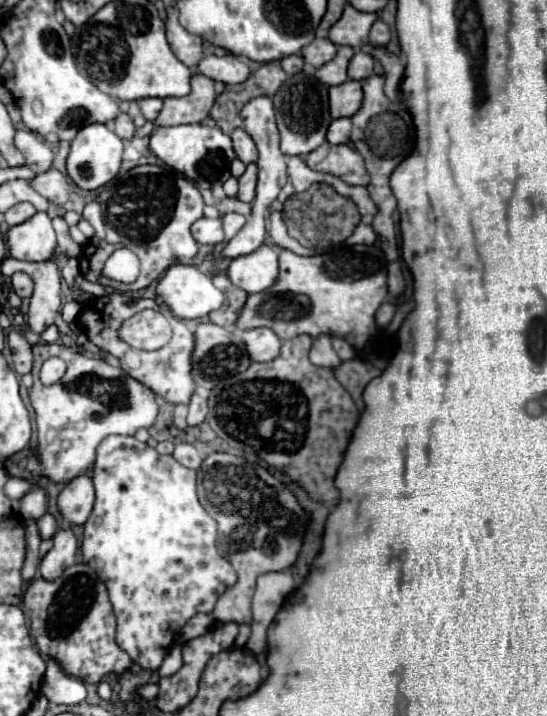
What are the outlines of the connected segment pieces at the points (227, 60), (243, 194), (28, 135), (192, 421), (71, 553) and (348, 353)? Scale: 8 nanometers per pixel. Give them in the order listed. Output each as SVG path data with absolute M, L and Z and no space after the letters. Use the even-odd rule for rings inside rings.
M206 55L198 63L198 73L206 75L214 81L222 81L226 85L236 85L236 83L244 83L248 79L250 67L236 55L224 55L224 57Z
M250 163L244 175L238 179L238 199L244 203L252 203L254 195L256 195L256 165Z
M28 129L16 131L16 147L22 151L22 155L26 157L26 165L34 173L44 173L52 167L54 151L36 133L32 133Z
M194 393L188 407L190 407L188 417L186 417L186 419L188 419L188 425L190 425L190 427L200 425L200 423L206 419L206 413L208 413L208 403L206 403L206 399L202 399L198 393Z
M60 529L54 537L54 547L46 553L40 563L40 575L46 581L54 581L60 573L74 563L76 557L76 537L70 529Z
M332 337L332 345L334 345L334 349L336 349L336 353L338 353L338 357L340 359L352 359L352 357L356 357L356 349L348 343L348 341L344 341L344 339L340 339L340 337Z

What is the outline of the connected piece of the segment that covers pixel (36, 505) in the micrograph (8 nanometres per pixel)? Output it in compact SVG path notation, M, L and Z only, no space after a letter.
M42 487L32 489L20 499L20 515L22 519L38 521L46 513L46 493Z

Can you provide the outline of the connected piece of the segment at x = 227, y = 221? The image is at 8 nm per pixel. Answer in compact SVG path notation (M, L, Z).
M226 213L226 215L222 217L222 225L224 225L226 241L232 239L232 237L242 229L244 221L246 221L246 217L242 217L242 215L238 215L238 213Z

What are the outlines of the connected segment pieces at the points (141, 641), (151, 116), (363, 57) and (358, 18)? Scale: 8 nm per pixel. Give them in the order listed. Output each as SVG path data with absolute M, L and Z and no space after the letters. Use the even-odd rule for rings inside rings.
M110 435L96 449L96 463L94 463L94 469L92 469L92 481L94 481L94 489L96 489L96 503L94 503L94 509L92 509L90 517L88 517L88 521L84 523L84 539L82 539L82 555L84 555L84 561L88 565L92 565L92 569L96 571L96 575L106 583L108 595L112 597L114 615L118 619L118 629L116 629L116 643L118 643L118 647L122 651L126 651L130 655L130 659L134 663L138 663L142 669L156 671L162 665L164 657L166 657L166 649L174 643L176 633L196 613L210 613L214 609L218 597L230 585L236 583L236 571L232 569L232 565L216 549L216 521L204 511L204 507L198 501L198 495L196 495L196 471L180 465L174 457L170 457L170 455L162 457L162 455L156 453L156 449L148 447L142 441L136 441L134 437Z
M148 97L148 99L140 99L138 105L140 105L142 115L144 115L148 121L154 121L154 119L158 117L160 109L162 109L162 99L158 99L158 97Z
M358 51L348 67L348 77L356 79L356 81L364 81L366 77L370 77L374 73L374 57L366 51Z
M352 5L344 7L342 17L330 27L328 39L334 45L350 45L352 49L364 49L368 45L368 31L378 19L374 13L360 13Z

